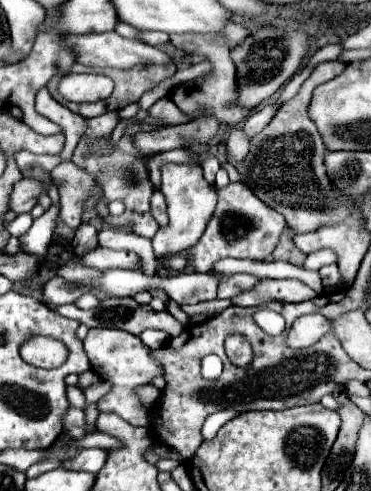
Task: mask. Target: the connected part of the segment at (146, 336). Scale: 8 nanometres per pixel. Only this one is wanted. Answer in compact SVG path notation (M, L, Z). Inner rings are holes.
M145 330L145 332L141 334L141 338L143 338L143 342L145 342L151 350L155 350L155 348L167 344L169 334L163 334L163 332L157 332L157 330Z

